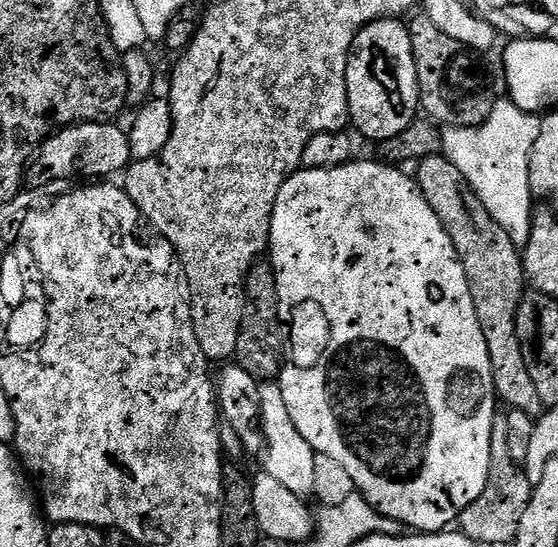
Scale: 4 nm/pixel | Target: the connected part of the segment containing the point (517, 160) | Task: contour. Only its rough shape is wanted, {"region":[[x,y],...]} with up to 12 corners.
{"region":[[497,100],[442,153],[519,247],[530,240],[540,118]]}

